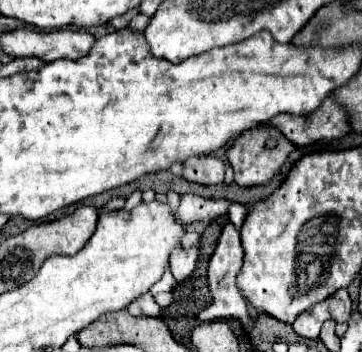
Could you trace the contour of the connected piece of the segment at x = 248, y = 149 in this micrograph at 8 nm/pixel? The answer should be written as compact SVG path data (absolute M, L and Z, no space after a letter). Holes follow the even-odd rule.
M259 126L253 128L249 132L245 132L241 138L237 138L237 142L233 142L227 150L227 160L235 170L235 184L249 188L249 186L259 186L259 184L267 184L283 166L283 162L287 160L287 156L295 150L295 144L289 142L275 126ZM267 138L275 138L277 146L267 150L265 148L265 140Z

